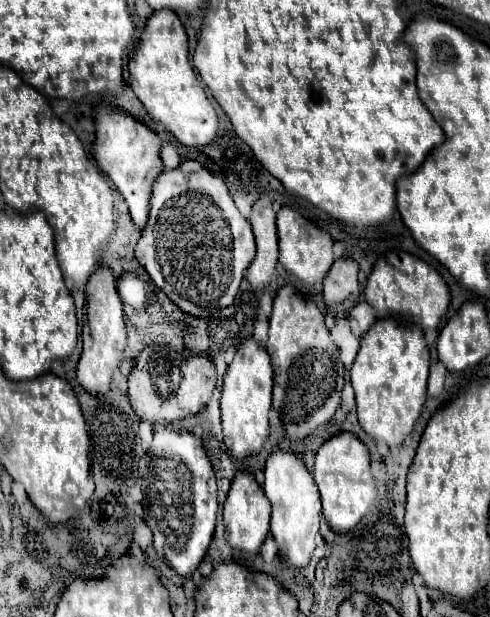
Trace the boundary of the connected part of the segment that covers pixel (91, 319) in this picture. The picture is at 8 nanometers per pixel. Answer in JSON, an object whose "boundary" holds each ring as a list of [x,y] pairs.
{"boundary":[[[104,264],[92,272],[86,284],[86,314],[82,328],[82,354],[78,362],[78,382],[90,394],[102,394],[110,390],[112,374],[120,366],[120,356],[126,348],[126,324],[122,312],[122,300],[116,290],[116,278],[112,270]]]}

